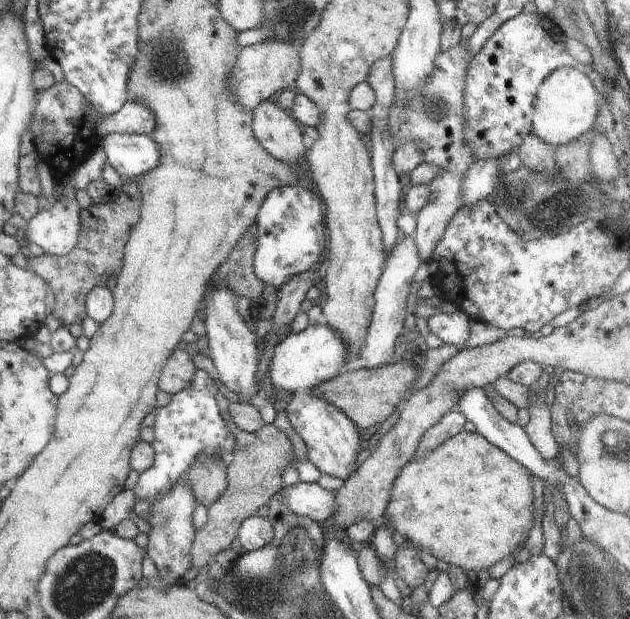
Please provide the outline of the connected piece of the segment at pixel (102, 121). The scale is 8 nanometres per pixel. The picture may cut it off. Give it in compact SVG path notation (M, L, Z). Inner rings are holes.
M129 99L121 110L101 117L98 120L96 131L102 139L111 133L151 136L155 132L156 126L157 121L153 111L143 102Z

